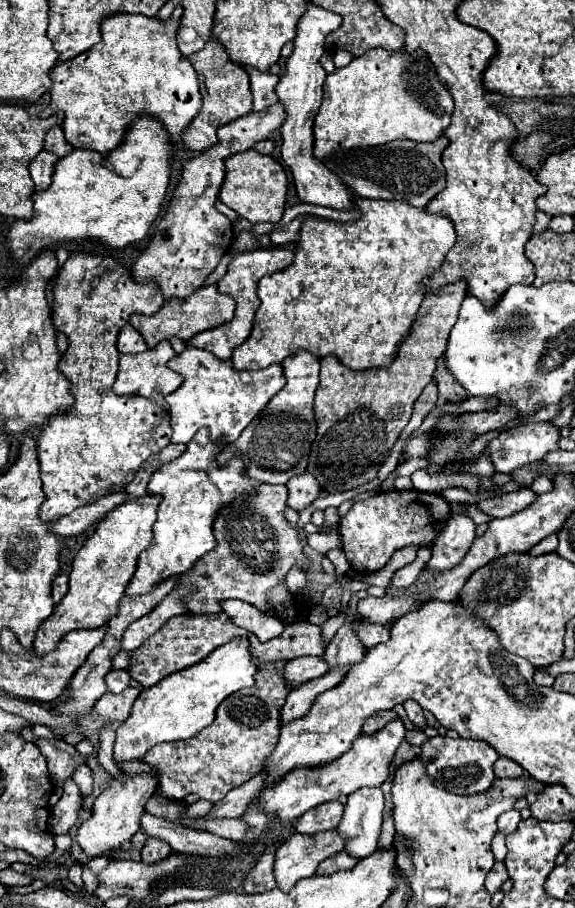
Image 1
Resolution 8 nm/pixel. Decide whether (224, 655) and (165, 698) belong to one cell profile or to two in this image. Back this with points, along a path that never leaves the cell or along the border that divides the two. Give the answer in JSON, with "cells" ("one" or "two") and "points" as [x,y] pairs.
{"cells":"one","points":[[178,694]]}

